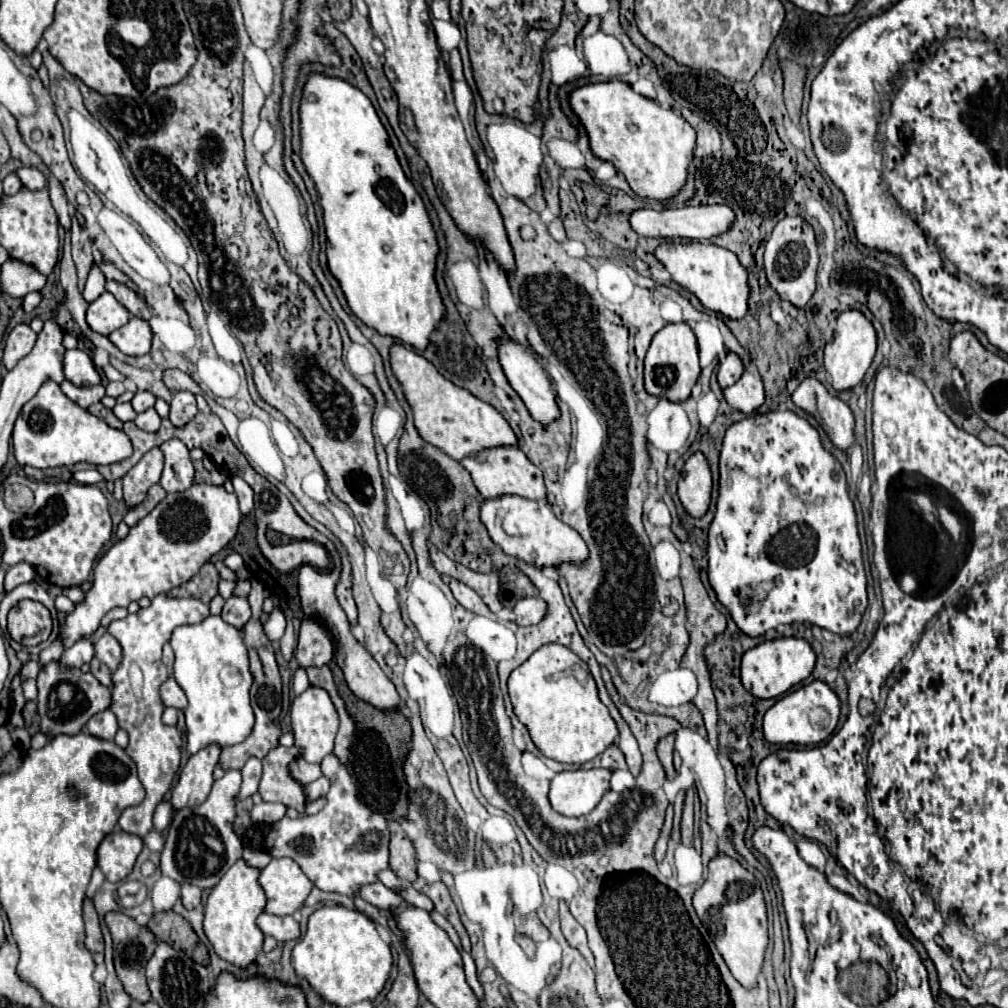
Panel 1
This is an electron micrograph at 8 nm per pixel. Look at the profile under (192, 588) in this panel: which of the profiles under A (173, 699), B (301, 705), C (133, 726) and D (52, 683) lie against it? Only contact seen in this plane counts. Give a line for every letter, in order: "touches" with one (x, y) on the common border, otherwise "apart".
A: apart
B: apart
C: touches (187, 596)
D: apart

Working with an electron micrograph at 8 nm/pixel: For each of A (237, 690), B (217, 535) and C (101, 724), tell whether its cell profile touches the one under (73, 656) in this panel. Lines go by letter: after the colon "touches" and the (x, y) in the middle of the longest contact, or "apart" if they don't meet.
A: apart
B: touches (76, 641)
C: apart

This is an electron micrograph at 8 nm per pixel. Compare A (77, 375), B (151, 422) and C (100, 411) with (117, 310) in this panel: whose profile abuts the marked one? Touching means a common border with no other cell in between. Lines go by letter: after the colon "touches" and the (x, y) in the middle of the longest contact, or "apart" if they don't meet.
A: apart
B: apart
C: apart

